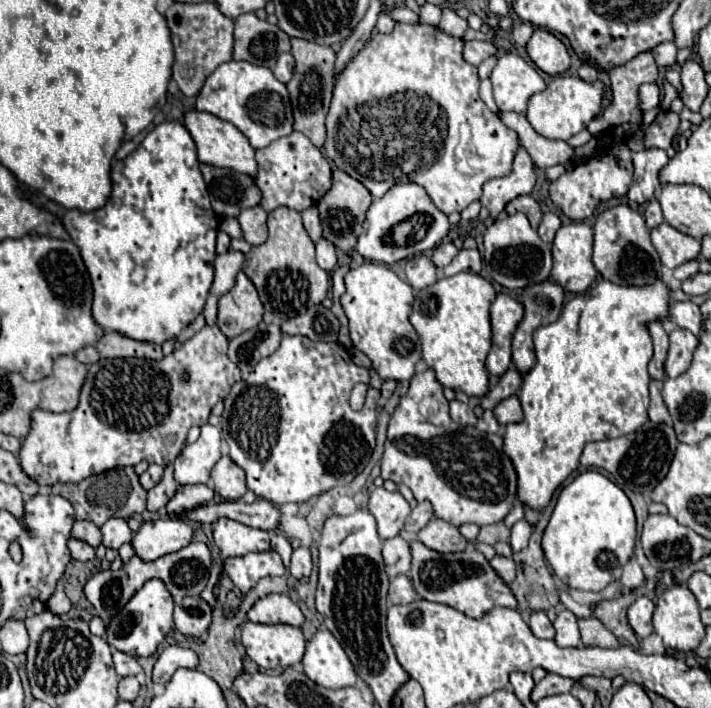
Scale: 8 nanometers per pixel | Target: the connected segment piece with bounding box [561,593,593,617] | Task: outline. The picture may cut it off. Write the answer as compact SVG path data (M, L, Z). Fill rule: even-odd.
M561 593L561 603L569 609L569 611L573 611L577 617L591 617L591 607L589 605L579 605L579 603L575 603L571 597L569 597L569 593Z

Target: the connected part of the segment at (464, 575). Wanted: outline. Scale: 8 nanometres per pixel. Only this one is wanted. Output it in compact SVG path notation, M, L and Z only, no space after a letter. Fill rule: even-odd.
M411 541L411 553L413 553L411 579L417 593L423 599L445 603L473 619L481 619L495 607L517 609L517 599L511 593L509 585L497 575L497 571L489 565L489 561L479 551L473 549L473 545L469 545L469 549L463 553L443 555L433 549L427 549L425 545L421 545L421 541ZM459 557L461 557L461 565L459 565Z

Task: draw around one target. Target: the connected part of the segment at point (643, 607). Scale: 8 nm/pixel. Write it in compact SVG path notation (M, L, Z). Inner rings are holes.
M641 597L629 607L627 619L639 639L649 637L653 633L653 623L651 623L653 611L655 611L655 603L649 597Z

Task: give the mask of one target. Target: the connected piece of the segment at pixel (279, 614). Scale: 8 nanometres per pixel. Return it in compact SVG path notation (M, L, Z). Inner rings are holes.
M279 593L259 599L253 605L253 609L247 613L247 617L253 623L267 623L267 625L285 623L285 625L293 625L293 627L303 627L303 623L305 623L305 617L303 617L299 605L293 603L289 595L279 595Z

